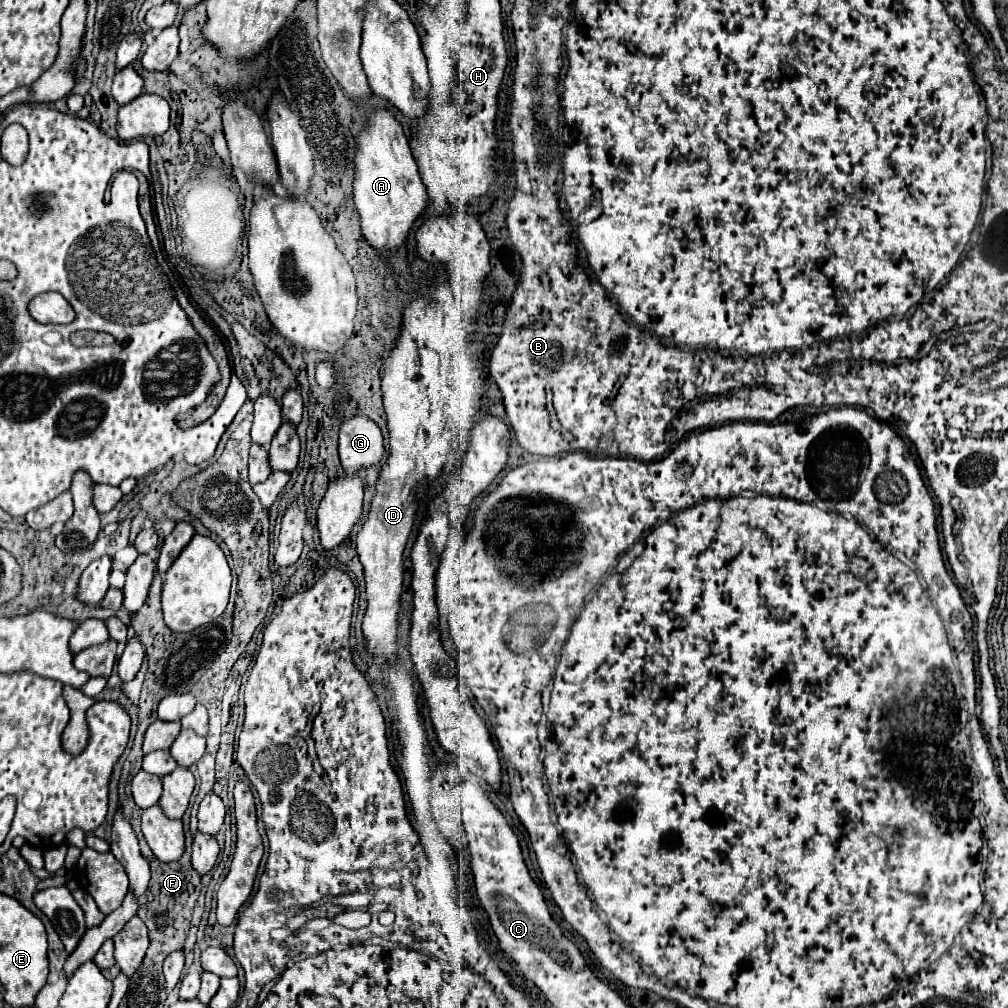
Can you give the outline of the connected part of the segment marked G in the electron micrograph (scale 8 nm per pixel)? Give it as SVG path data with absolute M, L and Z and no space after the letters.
M352 417L340 427L342 469L356 473L378 465L386 455L384 437L378 425L366 417Z

